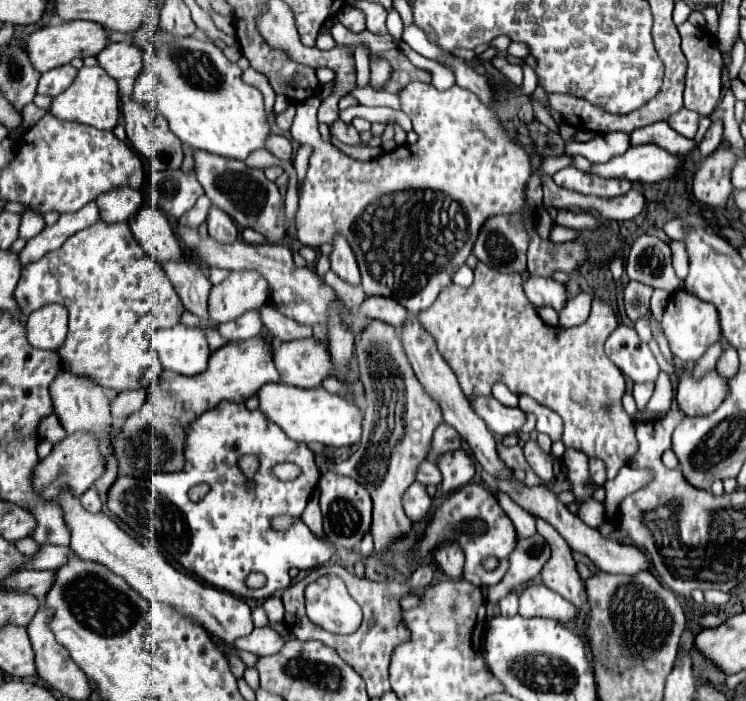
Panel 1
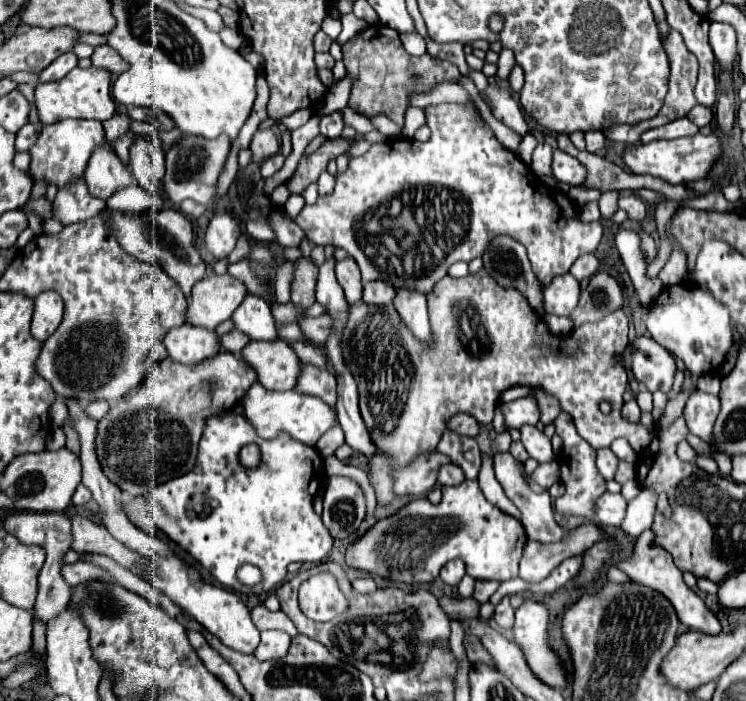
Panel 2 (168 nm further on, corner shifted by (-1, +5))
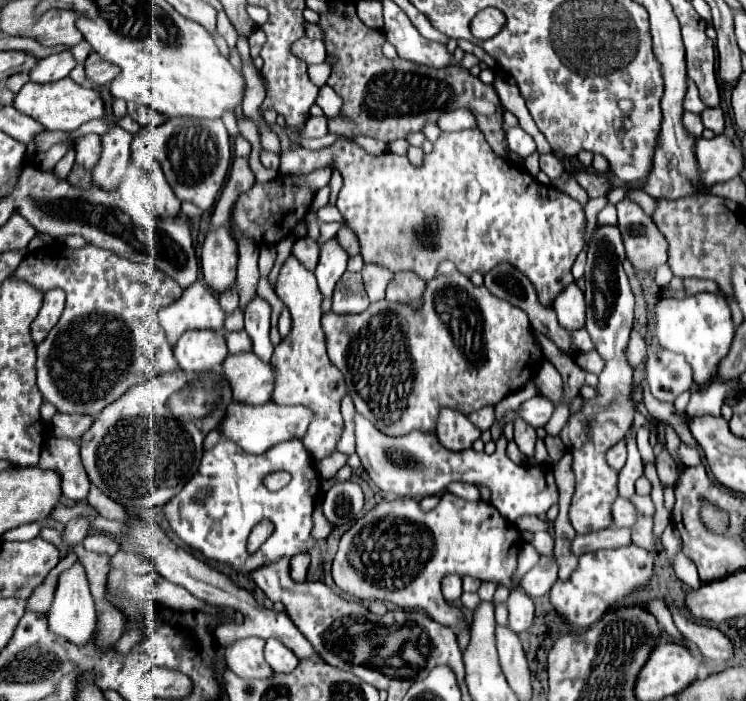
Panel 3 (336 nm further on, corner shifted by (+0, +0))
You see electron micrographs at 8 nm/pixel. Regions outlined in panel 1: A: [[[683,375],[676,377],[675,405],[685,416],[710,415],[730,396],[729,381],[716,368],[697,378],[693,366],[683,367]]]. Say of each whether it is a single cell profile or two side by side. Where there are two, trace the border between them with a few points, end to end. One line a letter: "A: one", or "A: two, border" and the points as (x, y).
A: one

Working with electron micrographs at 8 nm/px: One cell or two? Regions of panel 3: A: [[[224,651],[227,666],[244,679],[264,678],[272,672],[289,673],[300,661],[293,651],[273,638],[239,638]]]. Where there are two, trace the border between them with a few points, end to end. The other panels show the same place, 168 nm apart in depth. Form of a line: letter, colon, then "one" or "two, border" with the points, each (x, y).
A: two, border (266, 640), (263, 645), (263, 658), (272, 671)

